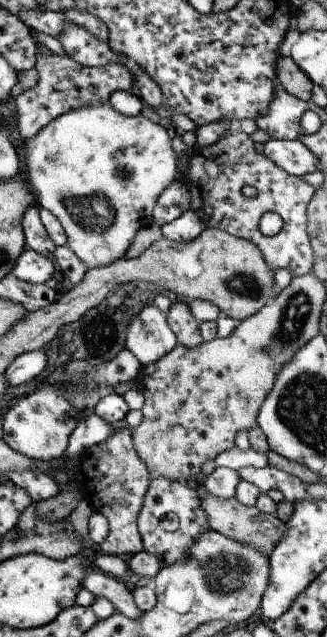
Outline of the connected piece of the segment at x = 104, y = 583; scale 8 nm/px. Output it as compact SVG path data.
M95 571L85 575L82 587L88 589L96 597L104 597L111 601L117 611L129 619L141 619L144 611L137 609L133 594L126 584L113 579L105 572Z

